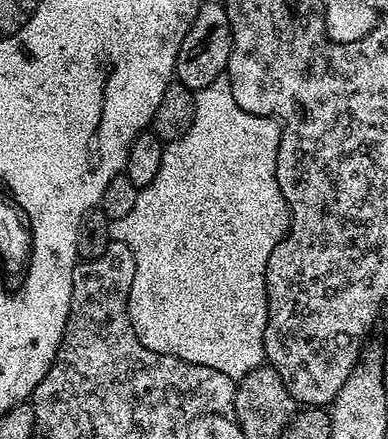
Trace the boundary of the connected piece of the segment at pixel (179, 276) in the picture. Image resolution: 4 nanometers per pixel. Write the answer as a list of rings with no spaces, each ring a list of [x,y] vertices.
[[[226,77],[212,81],[212,85],[196,92],[192,125],[181,137],[169,140],[163,146],[160,173],[152,177],[152,185],[139,190],[136,206],[128,213],[128,217],[110,220],[111,240],[128,245],[128,249],[132,249],[136,257],[136,273],[132,277],[130,290],[130,320],[138,340],[156,353],[171,355],[180,361],[188,361],[192,365],[204,365],[208,369],[216,369],[235,381],[252,373],[252,369],[263,366],[266,358],[264,349],[264,329],[268,321],[266,266],[268,257],[272,257],[272,249],[280,245],[280,241],[286,238],[286,233],[290,230],[290,207],[276,181],[276,157],[282,140],[279,120],[266,113],[253,115],[252,112],[245,111],[241,105],[243,106],[239,96],[234,94],[234,88],[230,86],[230,80]]]

